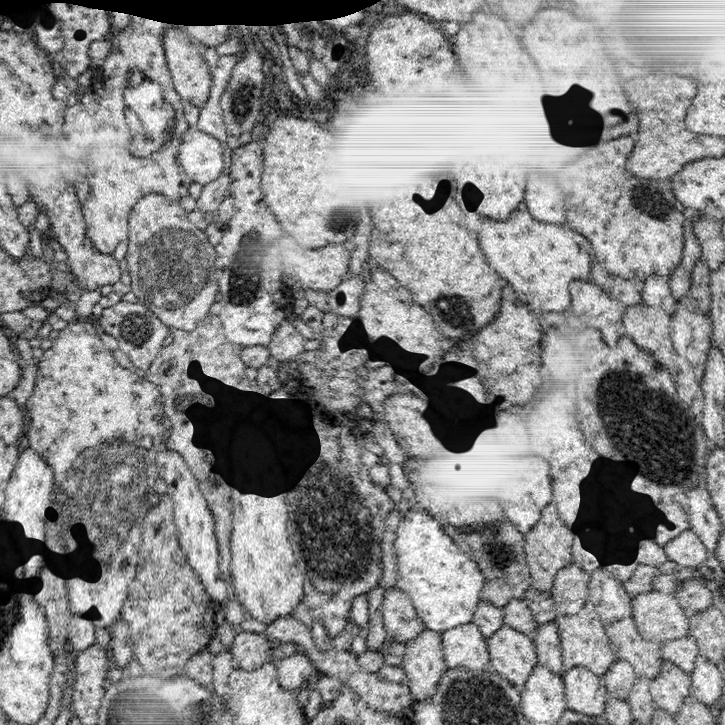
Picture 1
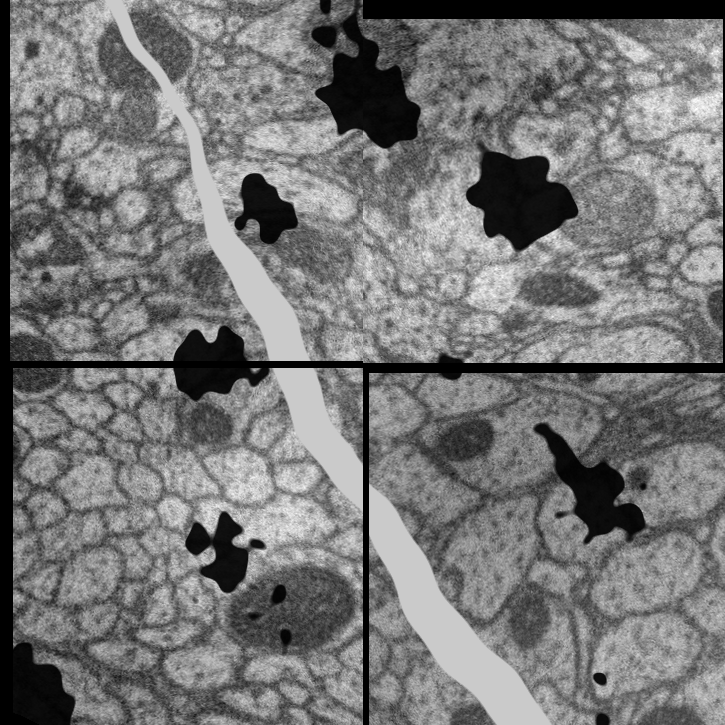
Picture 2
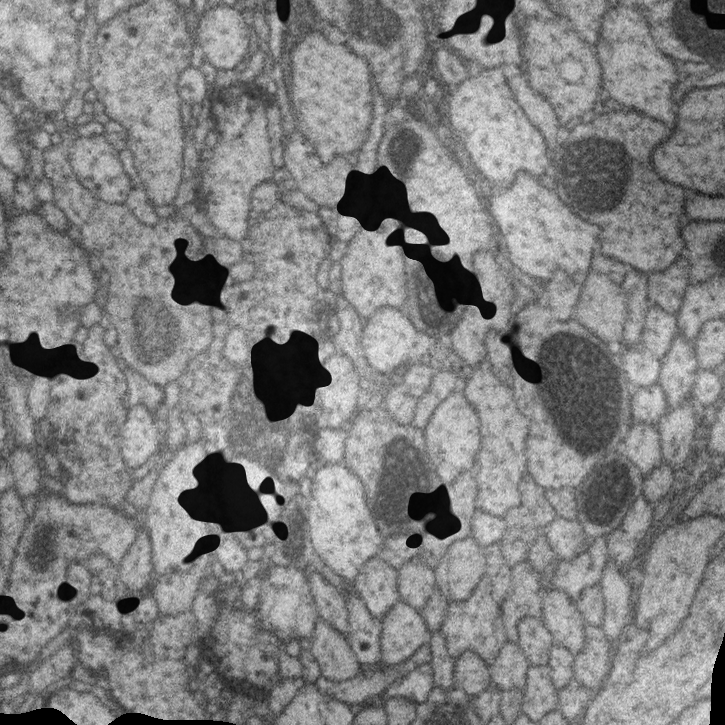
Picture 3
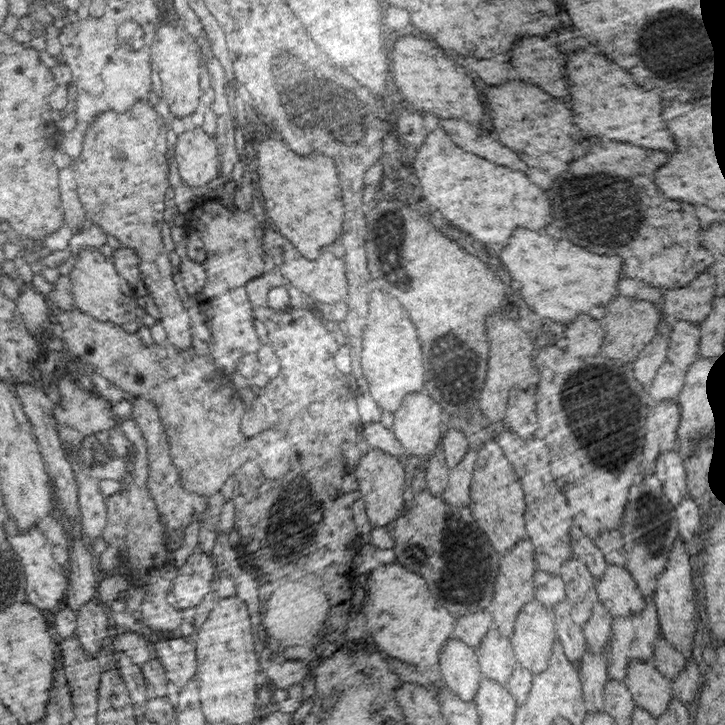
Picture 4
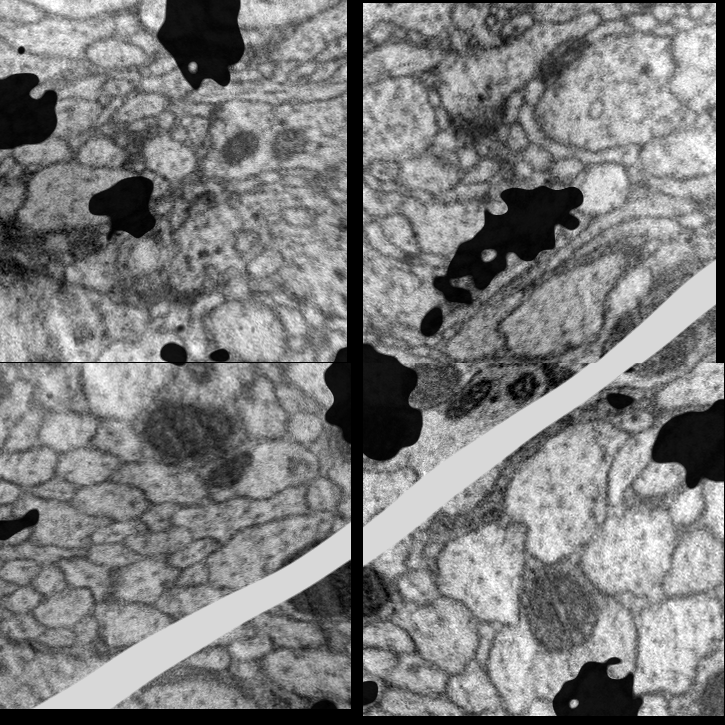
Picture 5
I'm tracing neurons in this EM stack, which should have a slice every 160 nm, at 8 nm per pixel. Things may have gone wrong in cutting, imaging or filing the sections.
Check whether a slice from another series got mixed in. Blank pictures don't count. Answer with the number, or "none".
none

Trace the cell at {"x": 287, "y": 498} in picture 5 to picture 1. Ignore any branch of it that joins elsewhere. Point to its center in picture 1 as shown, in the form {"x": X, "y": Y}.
{"x": 554, "y": 432}

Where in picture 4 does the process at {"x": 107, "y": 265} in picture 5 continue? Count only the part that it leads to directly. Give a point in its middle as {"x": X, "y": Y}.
{"x": 285, "y": 674}

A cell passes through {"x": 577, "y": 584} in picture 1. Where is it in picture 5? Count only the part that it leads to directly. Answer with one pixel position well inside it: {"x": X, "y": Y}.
{"x": 109, "y": 499}

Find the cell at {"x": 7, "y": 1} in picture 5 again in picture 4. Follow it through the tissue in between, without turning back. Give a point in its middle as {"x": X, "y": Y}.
{"x": 57, "y": 722}

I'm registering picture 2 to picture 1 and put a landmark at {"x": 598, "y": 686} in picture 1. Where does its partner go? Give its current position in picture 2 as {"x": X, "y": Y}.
{"x": 55, "y": 473}

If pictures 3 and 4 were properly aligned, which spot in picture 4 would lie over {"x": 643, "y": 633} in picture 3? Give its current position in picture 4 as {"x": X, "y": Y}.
{"x": 713, "y": 671}

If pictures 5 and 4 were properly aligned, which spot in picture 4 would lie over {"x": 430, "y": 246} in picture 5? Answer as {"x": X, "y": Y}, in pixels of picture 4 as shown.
{"x": 251, "y": 345}

